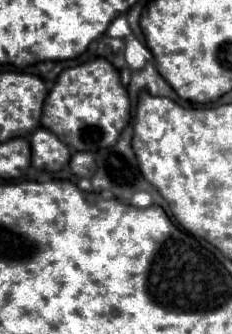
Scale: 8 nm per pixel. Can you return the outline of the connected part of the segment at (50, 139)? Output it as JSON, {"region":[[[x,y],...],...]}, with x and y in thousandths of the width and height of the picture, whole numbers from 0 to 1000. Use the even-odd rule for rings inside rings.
{"region":[[[168,380],[159,398],[134,404],[134,458],[142,500],[185,512],[263,512],[306,476],[297,440],[194,380]]]}

